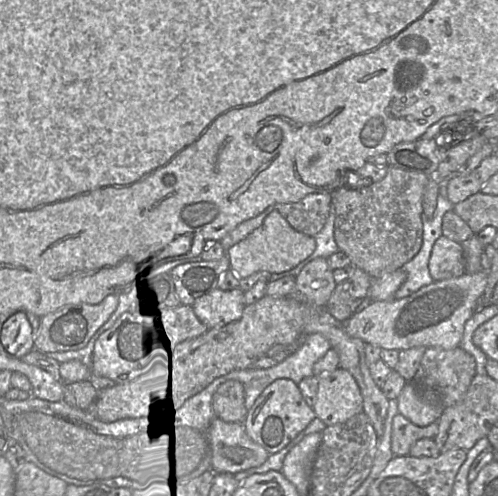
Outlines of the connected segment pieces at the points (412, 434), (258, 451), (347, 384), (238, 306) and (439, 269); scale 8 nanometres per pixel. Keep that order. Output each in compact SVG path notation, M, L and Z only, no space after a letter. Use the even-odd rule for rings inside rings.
M399 412L392 420L391 450L394 456L408 456L413 444L422 439L434 439L439 430L439 420L420 427Z
M214 418L207 432L214 473L238 474L262 465L270 454L247 434L243 423Z
M338 367L318 378L318 391L312 408L316 418L326 426L344 423L363 411L361 392L350 372Z
M216 288L196 299L192 308L208 329L225 326L241 318L245 308L244 292Z
M441 235L432 248L429 272L435 281L459 277L466 273L461 244Z

